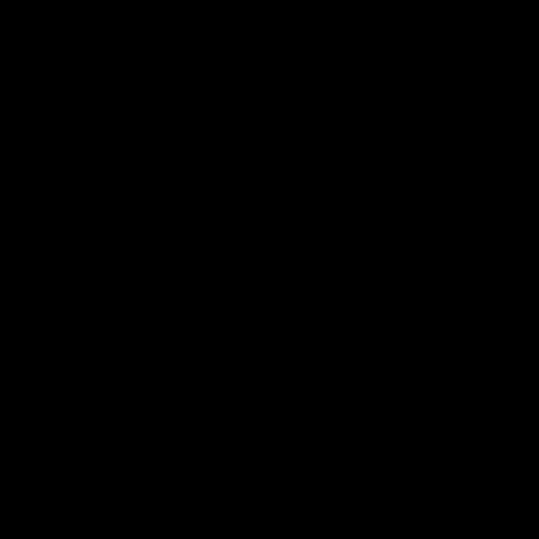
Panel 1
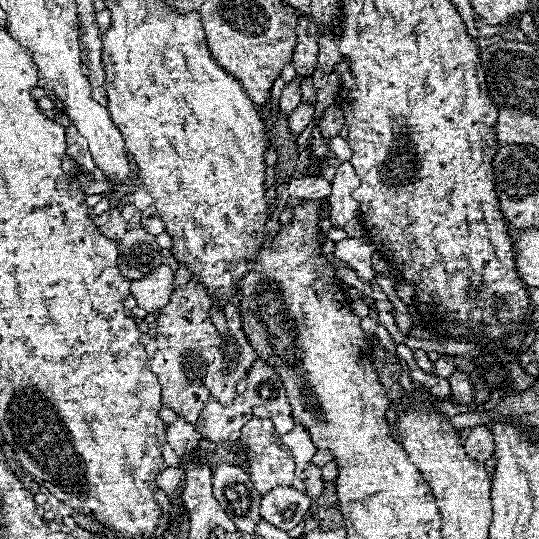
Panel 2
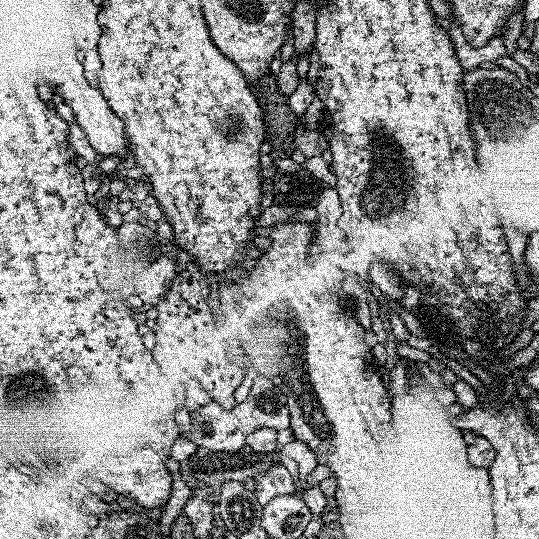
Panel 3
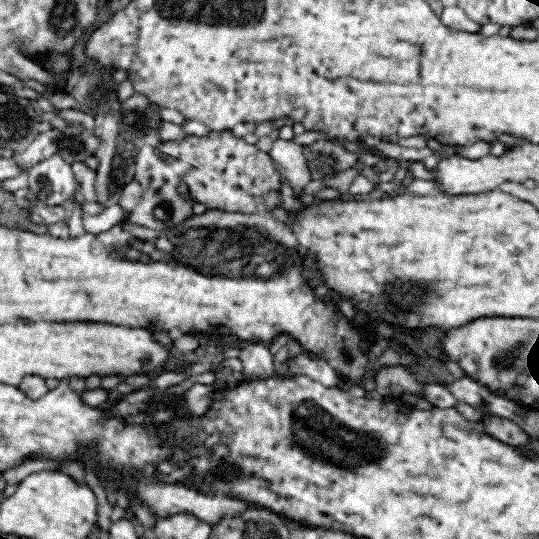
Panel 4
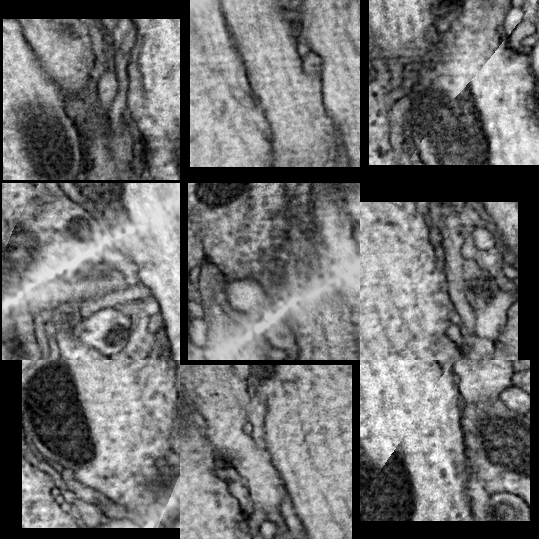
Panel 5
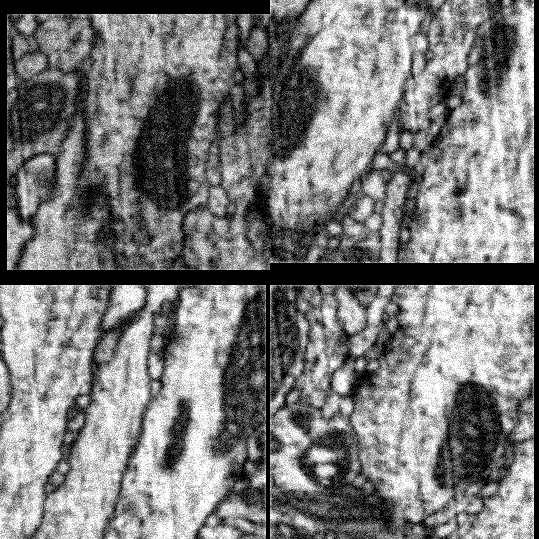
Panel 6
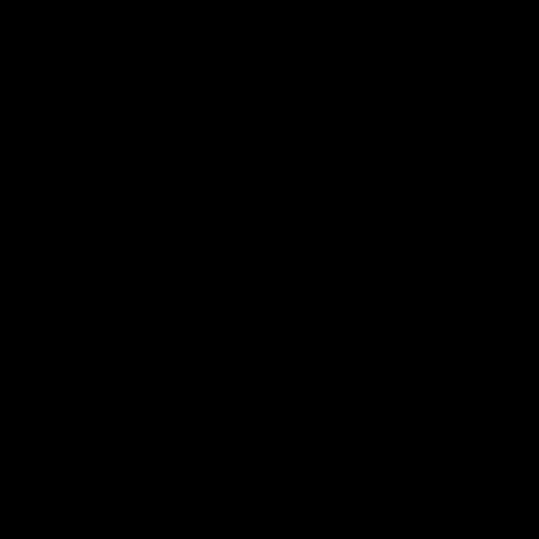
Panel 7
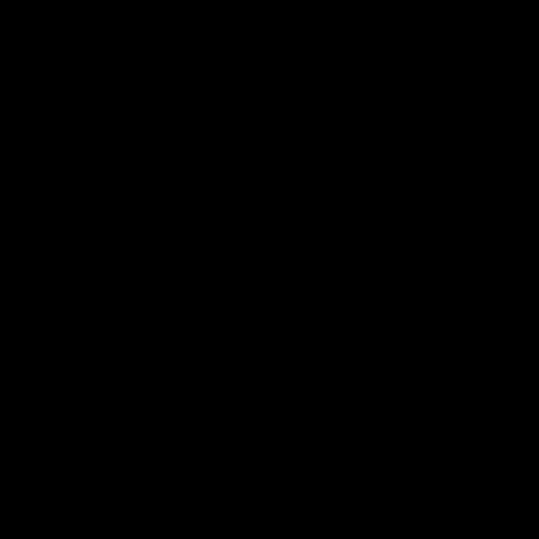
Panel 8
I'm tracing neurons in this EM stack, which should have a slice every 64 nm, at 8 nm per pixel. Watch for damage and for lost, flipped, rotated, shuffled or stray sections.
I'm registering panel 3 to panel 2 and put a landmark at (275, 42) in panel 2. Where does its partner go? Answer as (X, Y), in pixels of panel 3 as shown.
(272, 30)

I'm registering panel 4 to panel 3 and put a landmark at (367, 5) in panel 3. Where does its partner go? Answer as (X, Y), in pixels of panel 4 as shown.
(489, 491)

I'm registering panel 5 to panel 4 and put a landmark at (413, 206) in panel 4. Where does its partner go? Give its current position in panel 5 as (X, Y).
(315, 526)

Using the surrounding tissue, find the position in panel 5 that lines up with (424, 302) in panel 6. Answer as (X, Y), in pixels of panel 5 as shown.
(420, 310)

